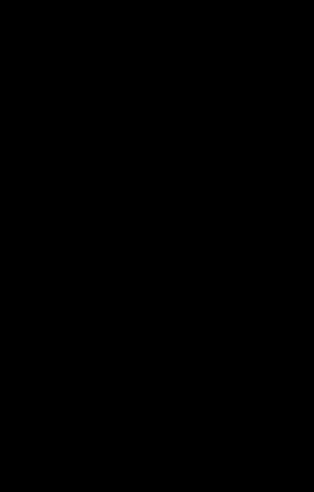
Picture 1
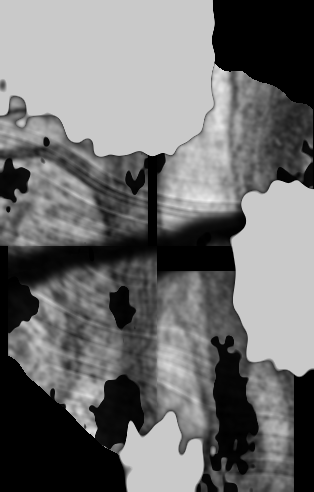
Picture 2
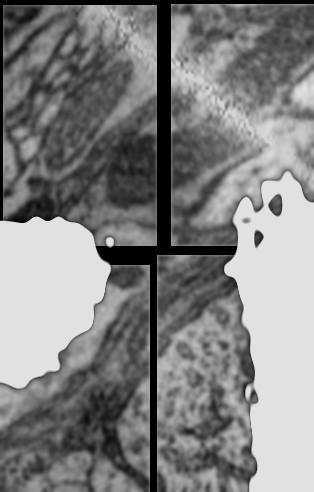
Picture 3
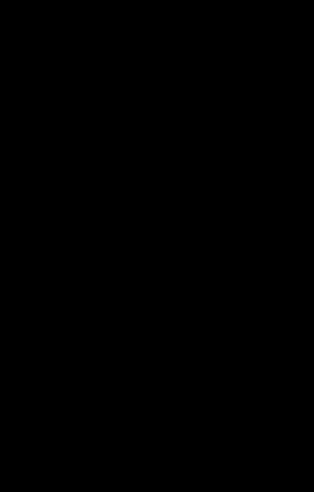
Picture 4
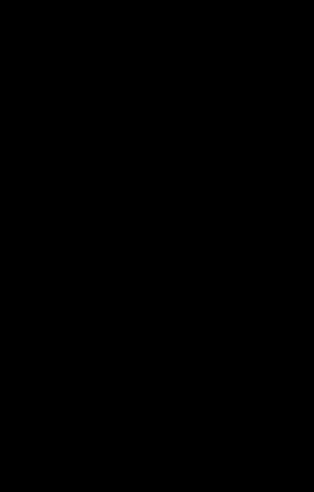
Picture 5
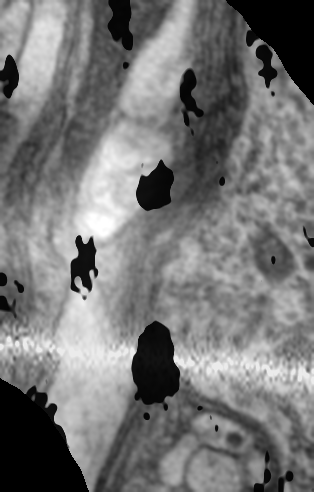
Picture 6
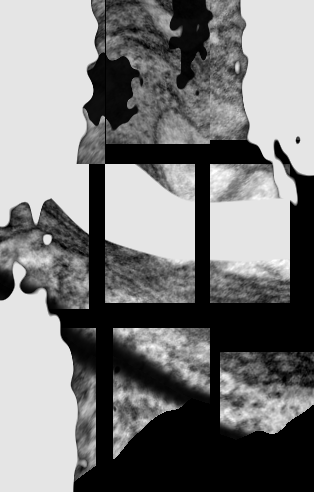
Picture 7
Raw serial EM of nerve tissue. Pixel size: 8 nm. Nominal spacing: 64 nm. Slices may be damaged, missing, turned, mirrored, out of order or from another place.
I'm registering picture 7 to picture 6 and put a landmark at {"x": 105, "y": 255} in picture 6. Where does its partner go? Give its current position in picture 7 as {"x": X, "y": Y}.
{"x": 146, "y": 135}

